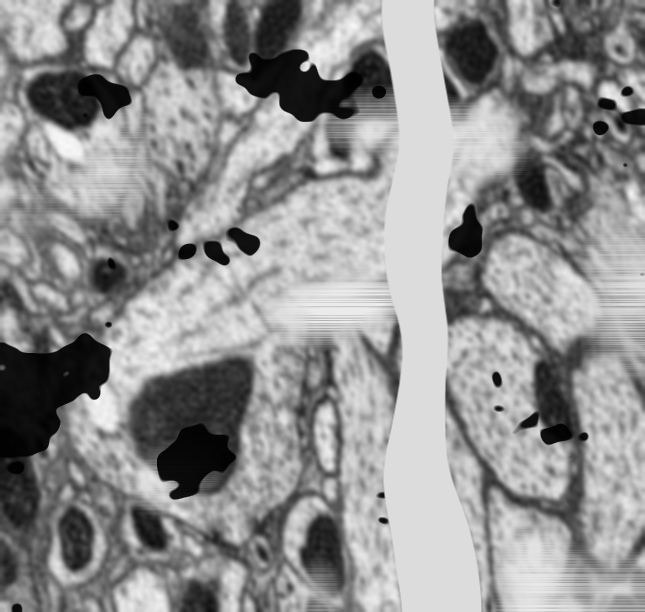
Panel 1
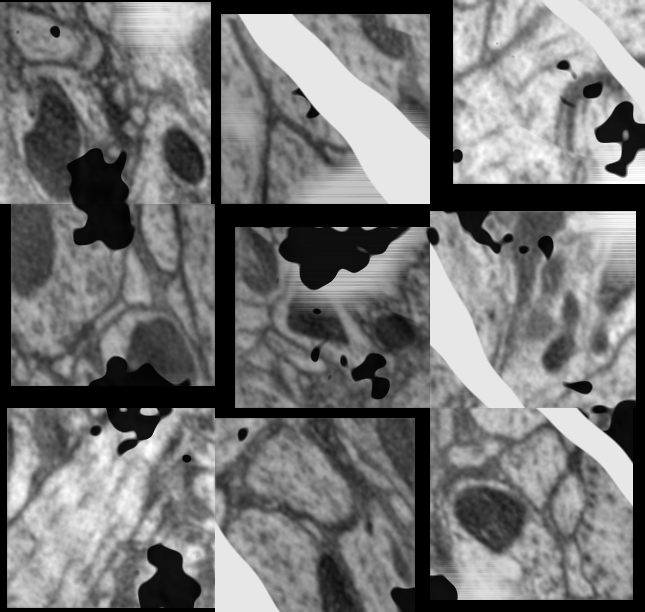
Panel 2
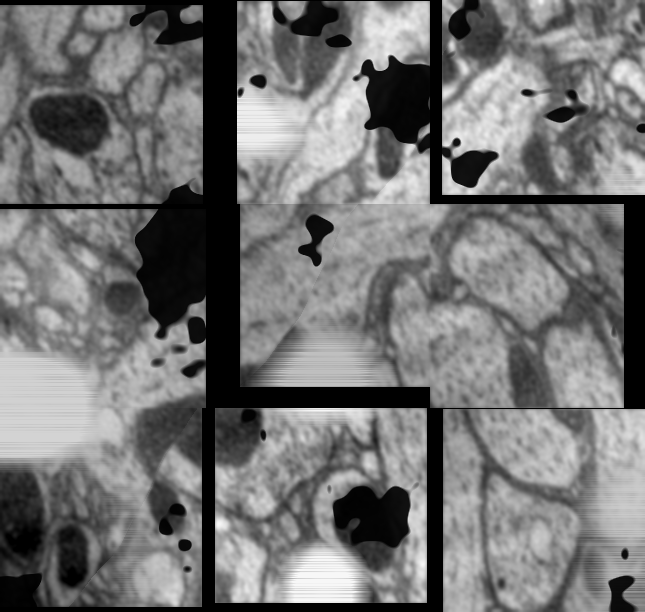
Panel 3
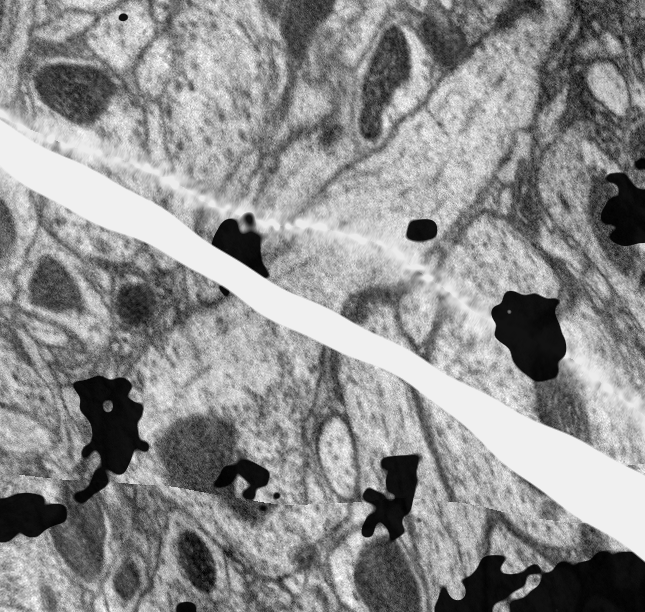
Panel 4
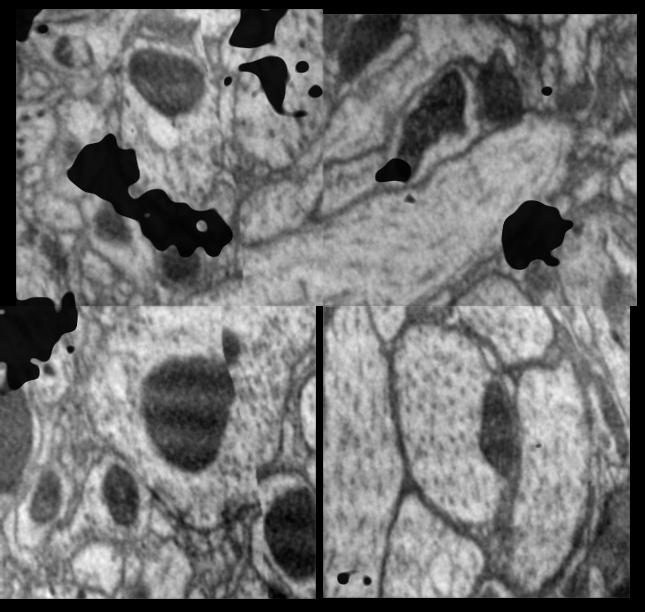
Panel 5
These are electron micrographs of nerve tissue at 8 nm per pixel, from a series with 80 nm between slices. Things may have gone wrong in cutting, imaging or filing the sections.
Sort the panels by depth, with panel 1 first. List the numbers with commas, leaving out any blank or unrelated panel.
1, 3, 5, 4, 2

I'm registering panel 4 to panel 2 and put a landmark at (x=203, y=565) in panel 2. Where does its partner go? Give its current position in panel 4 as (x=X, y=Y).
(x=600, y=169)

